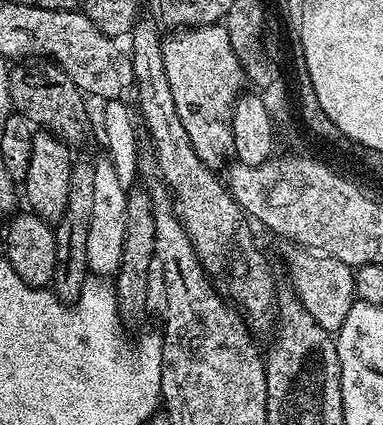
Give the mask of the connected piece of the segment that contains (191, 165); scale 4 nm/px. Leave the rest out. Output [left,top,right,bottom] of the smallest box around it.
[130,19,278,333]

